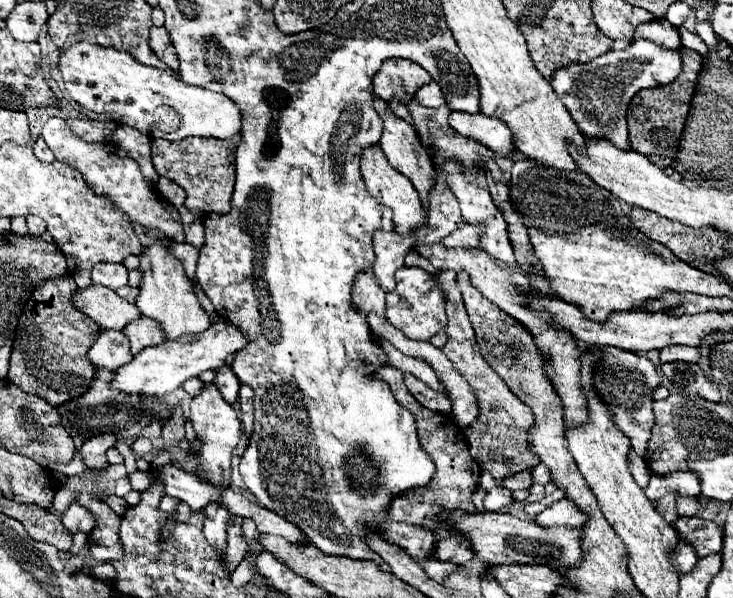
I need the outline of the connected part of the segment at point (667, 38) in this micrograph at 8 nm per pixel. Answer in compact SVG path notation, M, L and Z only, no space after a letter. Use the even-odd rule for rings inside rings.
M652 19L648 23L642 23L636 27L636 33L634 33L634 41L636 37L648 37L650 41L656 41L668 49L676 49L680 47L680 33L674 25L670 25L668 19Z

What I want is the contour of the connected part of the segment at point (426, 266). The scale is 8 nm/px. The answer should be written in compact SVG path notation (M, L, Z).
M410 251L410 253L406 255L404 265L406 265L406 267L422 267L422 269L424 269L424 271L428 271L430 275L436 275L436 273L438 273L438 271L434 269L434 265L432 265L432 263L428 263L428 259L426 259L426 257L422 257L418 251Z

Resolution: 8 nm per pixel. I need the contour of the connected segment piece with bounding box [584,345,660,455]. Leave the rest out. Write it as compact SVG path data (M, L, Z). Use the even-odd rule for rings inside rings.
M588 345L584 351L594 353L602 351L600 359L594 367L594 391L598 397L608 405L610 413L614 415L616 427L630 439L631 447L644 455L644 449L650 439L650 429L654 425L654 413L652 413L652 393L656 387L660 387L660 375L654 367L654 363L648 357L640 357L636 353L624 353L622 349L608 349L604 345ZM616 413L632 413L616 421Z

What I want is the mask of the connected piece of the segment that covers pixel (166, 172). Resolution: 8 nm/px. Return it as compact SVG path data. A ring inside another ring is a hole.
M188 137L184 141L152 139L152 161L160 177L168 177L186 191L186 205L192 213L228 213L234 191L234 149L236 141L214 137Z

